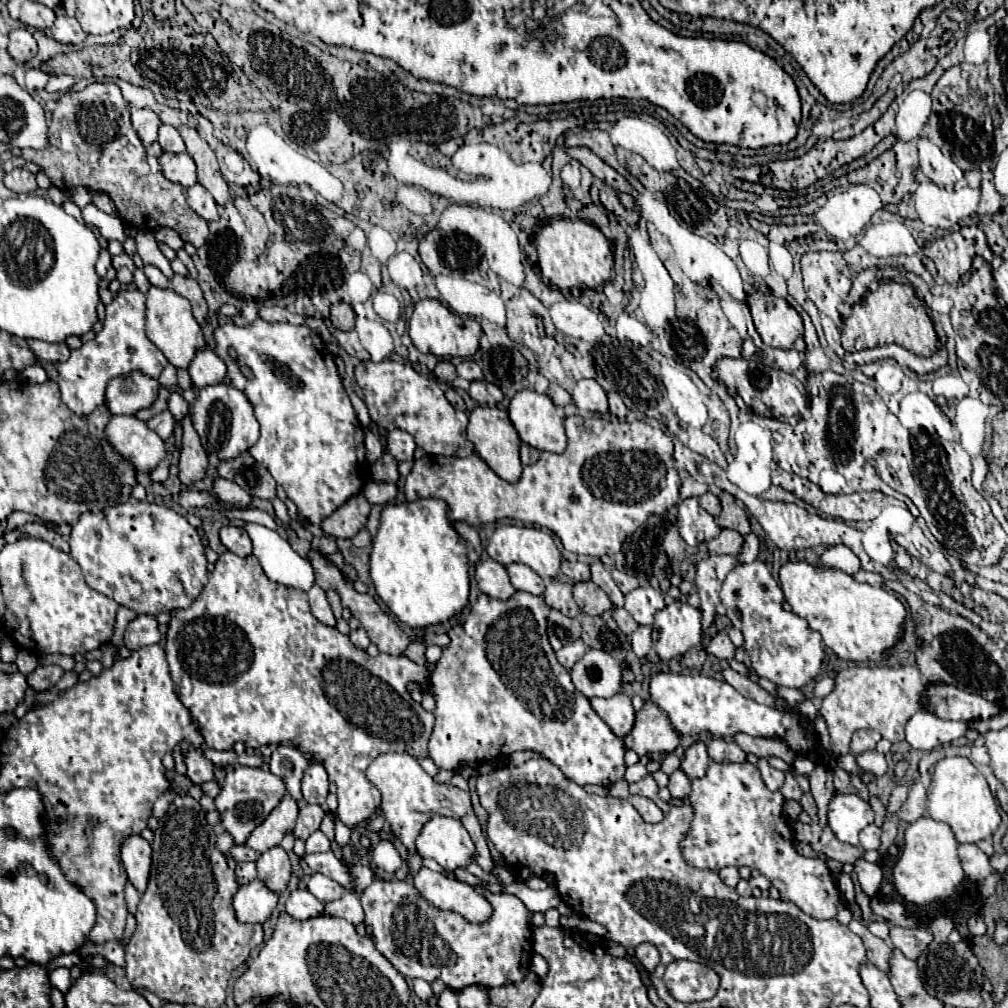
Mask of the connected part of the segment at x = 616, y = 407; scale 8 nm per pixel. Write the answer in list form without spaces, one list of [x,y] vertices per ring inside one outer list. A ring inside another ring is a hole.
[[[609,392],[607,396],[609,396],[609,412],[615,414],[619,420],[623,420],[625,414],[627,414],[627,406],[623,404],[621,396],[617,392]]]

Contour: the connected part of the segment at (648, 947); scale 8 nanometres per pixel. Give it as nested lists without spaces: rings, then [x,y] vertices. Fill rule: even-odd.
[[[639,944],[637,948],[635,948],[635,956],[637,956],[637,960],[649,970],[649,972],[653,972],[655,970],[655,966],[659,964],[659,952],[657,952],[657,948],[653,946],[653,944]]]

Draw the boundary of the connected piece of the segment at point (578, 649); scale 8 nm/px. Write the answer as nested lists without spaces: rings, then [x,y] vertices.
[[[575,640],[573,644],[565,644],[565,648],[557,650],[557,660],[569,670],[577,660],[581,660],[585,652],[587,652],[587,646],[583,644],[583,640]]]

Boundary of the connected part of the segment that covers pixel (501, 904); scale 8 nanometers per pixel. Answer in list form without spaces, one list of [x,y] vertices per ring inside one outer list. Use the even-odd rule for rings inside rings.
[[[375,878],[361,894],[367,936],[405,978],[423,978],[427,982],[441,978],[455,992],[471,984],[491,988],[521,982],[531,960],[529,910],[513,894],[491,894],[481,886],[475,888],[495,910],[485,924],[469,924],[459,914],[433,908],[409,882]]]

